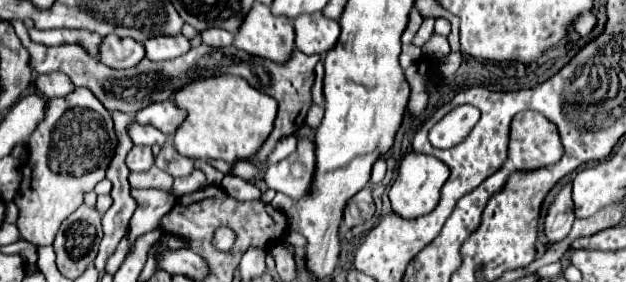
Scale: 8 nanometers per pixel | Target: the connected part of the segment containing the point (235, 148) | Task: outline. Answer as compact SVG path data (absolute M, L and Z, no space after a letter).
M213 75L211 79L195 79L195 83L187 83L183 91L177 91L173 95L173 103L187 111L187 119L183 119L173 135L175 149L189 159L223 159L227 163L253 157L271 133L277 113L277 101L273 97L267 97L265 93L251 87L243 77L235 75Z

